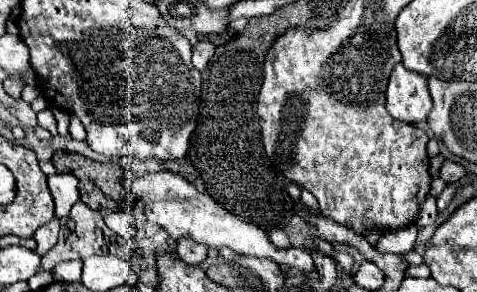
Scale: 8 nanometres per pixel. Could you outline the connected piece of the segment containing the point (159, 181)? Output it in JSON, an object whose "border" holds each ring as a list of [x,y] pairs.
{"border":[[[160,172],[160,174],[148,174],[144,178],[136,178],[134,174],[128,174],[126,188],[138,200],[144,202],[146,218],[150,222],[166,228],[174,240],[178,240],[182,236],[190,236],[192,240],[202,242],[210,248],[228,246],[230,250],[234,250],[238,254],[252,254],[252,256],[270,258],[270,260],[278,262],[280,266],[290,266],[290,268],[300,270],[300,272],[312,272],[312,268],[314,268],[312,258],[302,248],[286,248],[286,250],[276,248],[262,228],[254,226],[252,222],[238,218],[236,214],[230,214],[214,198],[198,192],[194,188],[194,184],[184,180],[180,174]]]}

